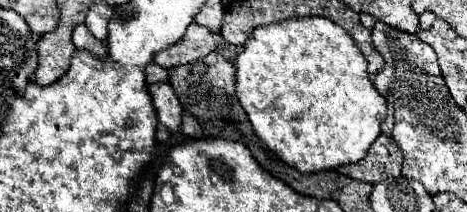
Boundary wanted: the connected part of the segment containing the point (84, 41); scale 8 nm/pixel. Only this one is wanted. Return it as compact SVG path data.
M80 23L78 27L74 27L74 31L72 31L72 41L74 41L76 49L92 51L92 53L98 55L98 57L106 55L106 47L104 47L104 43L98 41L98 39L86 29L86 25L82 25L82 23Z

